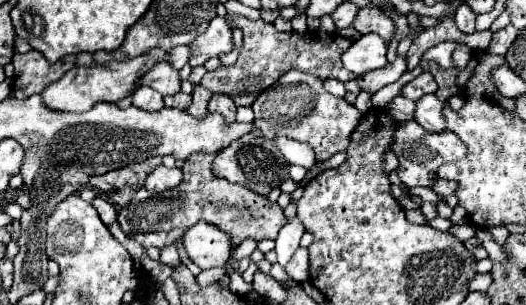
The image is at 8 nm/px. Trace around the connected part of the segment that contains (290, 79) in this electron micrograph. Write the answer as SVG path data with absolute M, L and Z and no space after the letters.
M300 70L286 72L276 84L266 88L256 102L254 110L254 126L266 136L286 136L298 142L306 142L312 146L316 160L324 162L332 154L348 148L348 140L352 130L356 128L362 114L356 106L348 104L344 98L336 98L324 90L324 84L314 74L304 74Z

